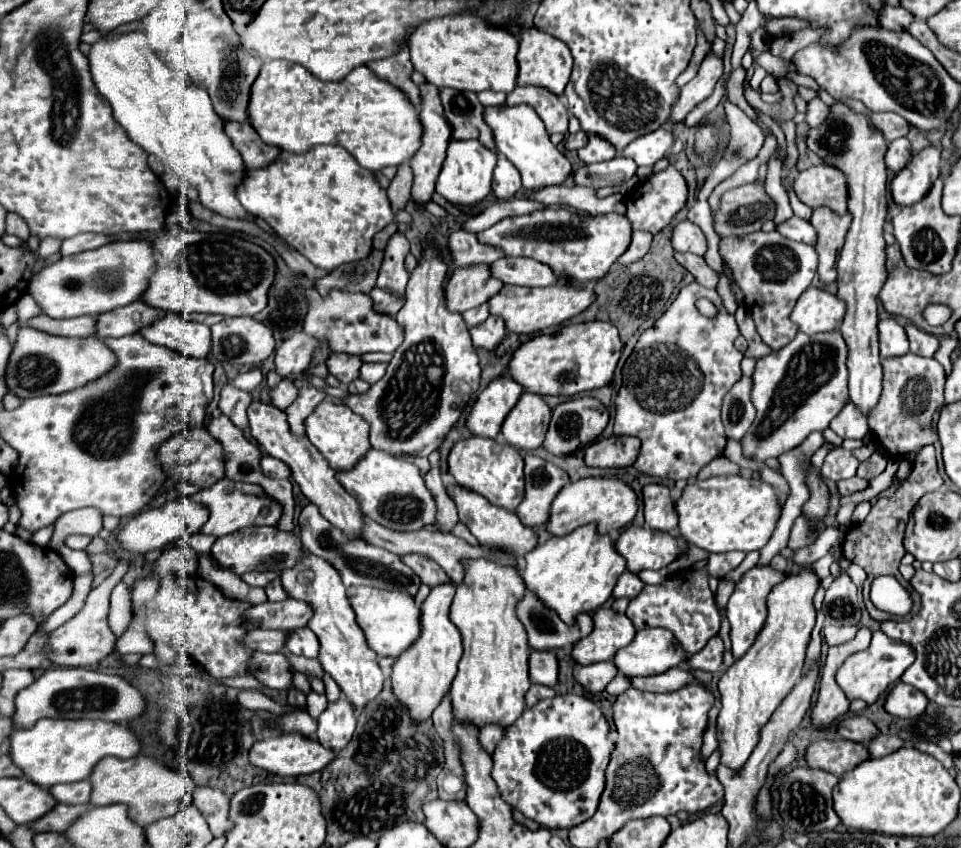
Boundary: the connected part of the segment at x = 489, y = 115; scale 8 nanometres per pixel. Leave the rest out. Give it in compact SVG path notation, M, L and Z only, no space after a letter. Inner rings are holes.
M518 104L518 106L486 106L484 110L486 110L484 120L492 128L496 150L518 168L522 176L522 186L526 190L562 184L570 176L572 172L570 160L550 142L548 132L540 122L538 114L534 112L534 108L530 108L528 104Z

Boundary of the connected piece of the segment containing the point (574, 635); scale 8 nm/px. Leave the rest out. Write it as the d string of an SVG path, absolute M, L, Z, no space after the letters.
M526 590L526 596L518 604L518 618L528 632L528 642L532 648L554 650L574 646L578 640L592 632L594 624L590 614L586 614L586 618L578 618L574 626L566 626L552 612L554 610L546 610L546 606L542 606L542 602L538 602L538 598Z

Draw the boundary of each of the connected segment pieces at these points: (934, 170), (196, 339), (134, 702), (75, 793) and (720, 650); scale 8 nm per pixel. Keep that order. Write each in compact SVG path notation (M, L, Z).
M926 146L920 150L904 170L900 170L892 180L892 198L896 204L910 206L922 200L932 188L934 180L940 176L942 150L938 146Z
M168 312L162 322L154 322L154 326L148 326L140 334L144 334L154 344L182 352L187 358L206 358L212 350L208 326L188 322L172 312Z
M48 668L34 684L18 692L12 716L12 732L32 728L40 718L88 718L108 722L130 722L144 712L144 698L120 676L100 674L84 668Z
M90 780L82 782L72 782L72 784L56 784L50 788L54 798L64 804L88 804L90 794L92 794L92 784Z
M714 636L698 654L690 656L688 664L698 670L716 672L722 666L722 656L724 656L724 642L720 636Z

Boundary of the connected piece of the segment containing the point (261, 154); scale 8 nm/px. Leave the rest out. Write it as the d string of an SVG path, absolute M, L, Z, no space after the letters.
M224 122L224 132L240 152L246 168L268 166L268 162L274 162L280 154L276 146L264 144L248 122Z

